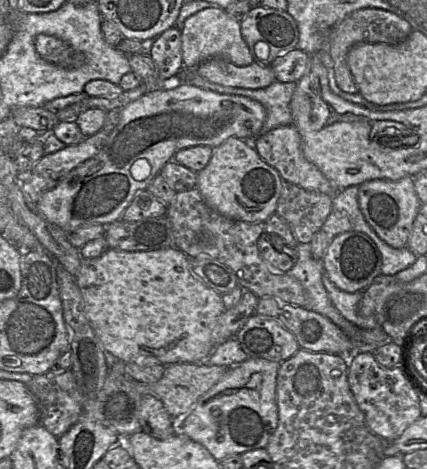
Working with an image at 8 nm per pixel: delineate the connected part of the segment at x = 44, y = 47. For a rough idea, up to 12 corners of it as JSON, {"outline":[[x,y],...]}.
{"outline":[[39,34],[37,53],[50,63],[74,69],[84,62],[57,37]]}

